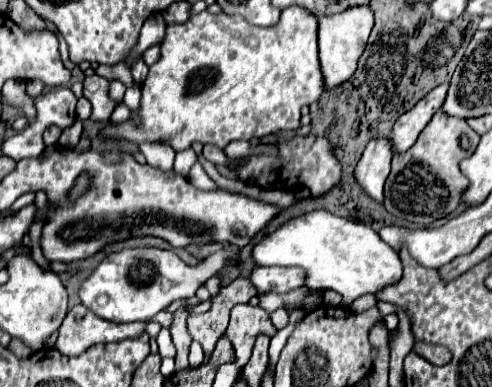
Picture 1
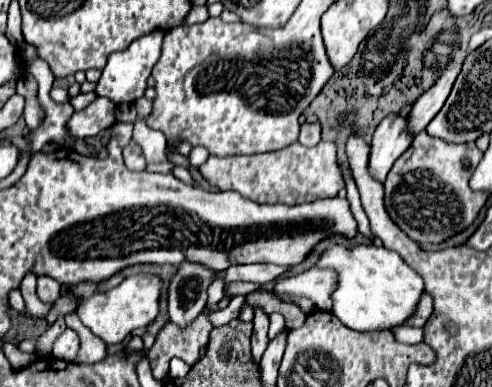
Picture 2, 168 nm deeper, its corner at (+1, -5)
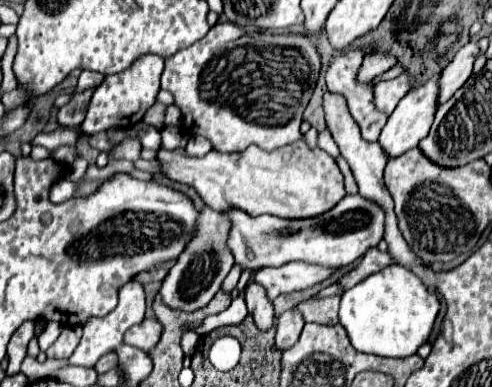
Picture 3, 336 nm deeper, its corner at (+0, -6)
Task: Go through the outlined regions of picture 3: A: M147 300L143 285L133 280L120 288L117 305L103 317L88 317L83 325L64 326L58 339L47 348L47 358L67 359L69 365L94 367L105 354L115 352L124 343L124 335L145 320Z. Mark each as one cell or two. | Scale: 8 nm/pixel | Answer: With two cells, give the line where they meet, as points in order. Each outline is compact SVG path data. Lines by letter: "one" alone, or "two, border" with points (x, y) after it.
A: two, border (81, 325), (82, 332), (79, 341), (71, 354), (66, 358)

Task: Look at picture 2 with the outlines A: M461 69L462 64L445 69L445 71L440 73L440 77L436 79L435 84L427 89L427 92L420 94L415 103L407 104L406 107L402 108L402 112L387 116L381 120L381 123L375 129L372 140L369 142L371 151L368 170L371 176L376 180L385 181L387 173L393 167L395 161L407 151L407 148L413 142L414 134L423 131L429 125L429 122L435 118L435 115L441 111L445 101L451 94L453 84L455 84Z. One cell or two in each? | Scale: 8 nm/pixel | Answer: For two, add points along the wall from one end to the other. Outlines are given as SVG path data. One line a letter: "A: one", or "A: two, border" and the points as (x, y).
A: two, border (412, 104), (407, 123), (414, 133)

